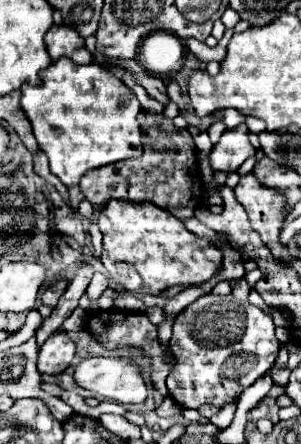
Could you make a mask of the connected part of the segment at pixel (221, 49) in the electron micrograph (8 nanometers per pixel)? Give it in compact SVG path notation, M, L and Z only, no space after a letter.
M225 30L223 38L217 42L215 48L210 48L206 44L203 44L203 42L195 42L195 40L187 40L185 44L187 44L189 52L195 54L195 58L197 58L199 62L203 62L203 64L221 62L223 56L227 54L227 44L229 44L231 36L233 36L233 30Z

